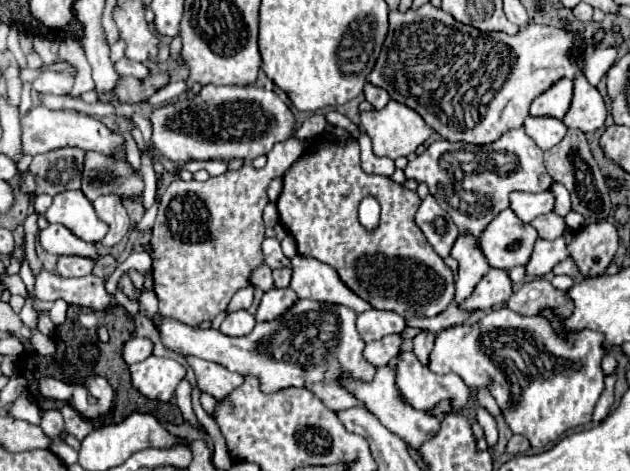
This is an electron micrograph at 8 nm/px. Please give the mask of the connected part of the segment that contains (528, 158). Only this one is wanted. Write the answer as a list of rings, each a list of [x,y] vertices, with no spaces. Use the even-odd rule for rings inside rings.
[[[523,128],[509,130],[497,142],[485,146],[437,140],[407,164],[405,176],[425,182],[431,196],[457,224],[459,234],[471,234],[475,240],[479,240],[479,234],[499,212],[509,208],[511,192],[545,192],[553,184],[553,178],[543,166],[543,150],[539,150]]]

